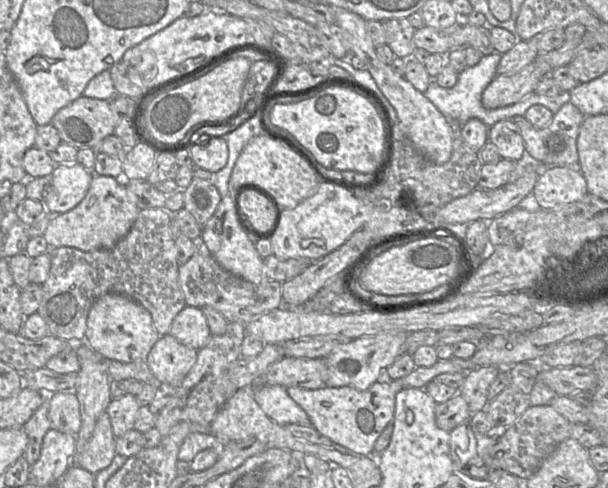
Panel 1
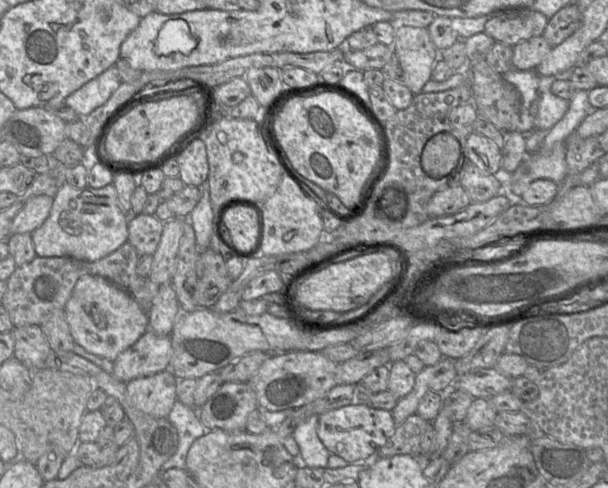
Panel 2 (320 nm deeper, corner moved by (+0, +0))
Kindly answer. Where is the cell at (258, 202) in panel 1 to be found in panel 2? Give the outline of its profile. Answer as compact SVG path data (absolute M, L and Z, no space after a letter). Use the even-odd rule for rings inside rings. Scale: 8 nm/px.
M236 206L223 213L222 220L229 240L240 251L247 251L255 243L257 215L254 209Z

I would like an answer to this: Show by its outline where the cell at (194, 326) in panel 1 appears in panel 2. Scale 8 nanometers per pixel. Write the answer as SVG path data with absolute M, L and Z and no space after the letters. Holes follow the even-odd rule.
M147 330L131 347L120 353L110 365L111 375L124 383L168 369L173 355L170 335L159 336Z

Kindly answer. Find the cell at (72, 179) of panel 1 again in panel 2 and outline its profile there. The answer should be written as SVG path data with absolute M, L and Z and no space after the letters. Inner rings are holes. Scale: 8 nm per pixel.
M40 195L29 199L14 217L10 227L10 235L31 234L40 227L49 216L53 198L48 195Z

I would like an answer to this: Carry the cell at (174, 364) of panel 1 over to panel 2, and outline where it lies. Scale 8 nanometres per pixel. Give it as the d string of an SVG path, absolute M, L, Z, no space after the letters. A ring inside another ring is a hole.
M166 369L129 381L126 389L131 404L150 416L167 418L177 400L177 379Z

